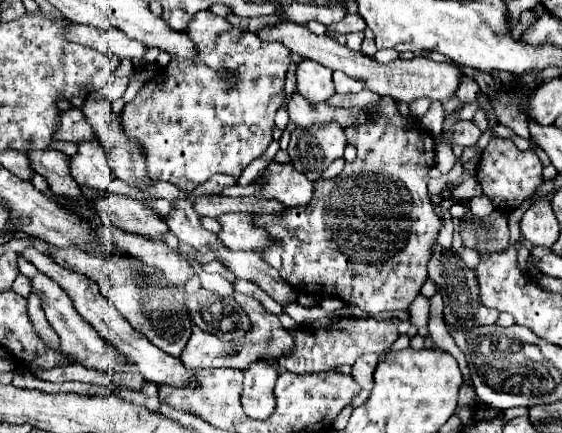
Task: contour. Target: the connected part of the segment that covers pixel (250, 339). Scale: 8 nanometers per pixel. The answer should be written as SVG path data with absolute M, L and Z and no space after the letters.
M236 293L236 301L238 305L254 317L254 327L252 331L240 339L238 343L234 341L220 341L218 337L202 331L200 327L192 327L192 337L186 345L186 353L182 353L182 361L186 365L186 369L206 369L206 367L230 367L230 369L240 369L240 371L246 371L246 363L252 363L252 361L258 361L262 357L278 357L278 353L286 353L286 349L290 349L290 345L294 343L290 333L280 327L278 323L278 317L268 313L256 299L252 297L246 297L246 295L240 295Z

